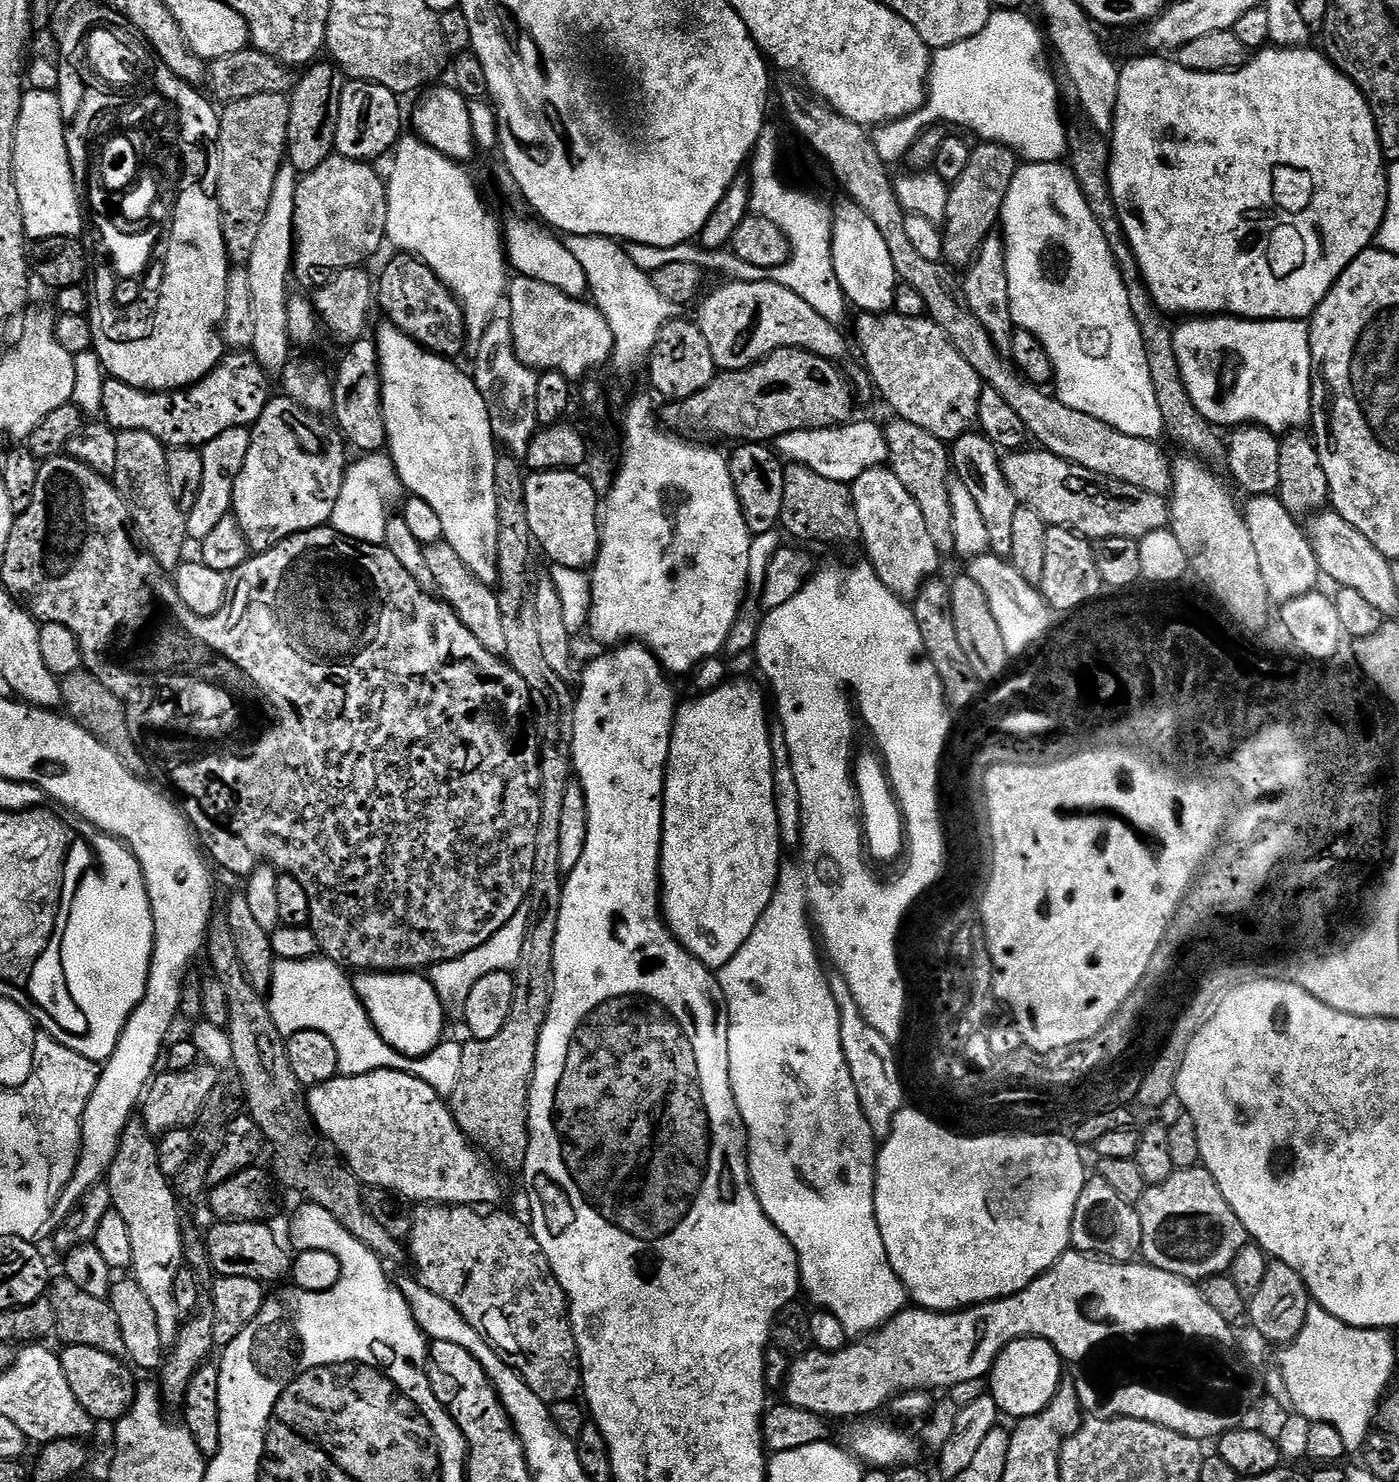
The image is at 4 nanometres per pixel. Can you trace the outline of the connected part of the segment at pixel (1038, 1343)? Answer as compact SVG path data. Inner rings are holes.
M1033 1336L1010 1342L1000 1351L1000 1357L996 1359L992 1367L990 1395L1005 1417L1033 1416L1046 1410L1046 1406L1060 1389L1062 1383L1060 1367L1062 1367L1060 1355L1056 1353L1056 1347L1050 1342Z

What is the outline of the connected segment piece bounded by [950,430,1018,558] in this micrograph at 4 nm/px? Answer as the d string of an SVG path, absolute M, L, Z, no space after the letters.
M979 431L965 432L951 445L950 464L959 483L964 484L966 490L970 490L974 502L978 502L978 511L982 513L990 537L991 555L1011 557L1010 525L1014 523L1014 510L1018 507L1018 501L1014 490L1010 490L1010 482L1006 482L1002 456L996 445L991 444Z

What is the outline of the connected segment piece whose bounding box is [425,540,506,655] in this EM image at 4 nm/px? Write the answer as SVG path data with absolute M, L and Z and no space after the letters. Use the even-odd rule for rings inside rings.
M443 540L427 545L425 556L436 588L439 593L442 592L440 593L441 599L455 610L456 616L474 634L474 638L482 643L482 646L496 655L505 655L505 633L503 633L500 604L495 589L475 579L470 574L469 568L462 562L462 558L455 553L454 548Z

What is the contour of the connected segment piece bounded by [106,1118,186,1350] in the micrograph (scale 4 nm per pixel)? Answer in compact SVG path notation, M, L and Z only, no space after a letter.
M143 1119L129 1120L120 1139L114 1162L108 1168L106 1183L110 1190L112 1207L122 1214L126 1227L130 1230L130 1246L134 1246L131 1275L142 1286L150 1307L154 1309L154 1319L158 1322L158 1335L165 1350L171 1349L180 1332L182 1317L174 1302L174 1282L180 1269L185 1267L184 1233L180 1228L180 1208L178 1197L169 1177L162 1174L156 1157L157 1141L148 1131Z

